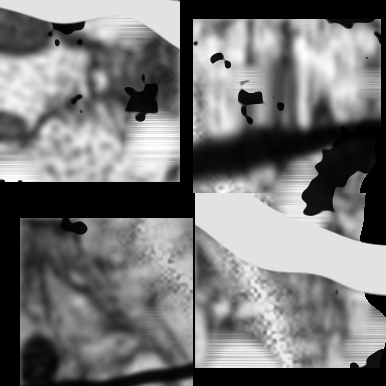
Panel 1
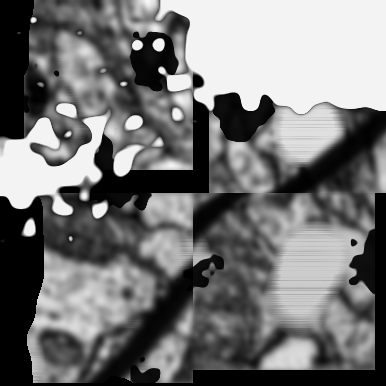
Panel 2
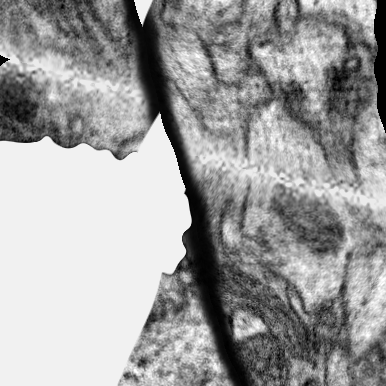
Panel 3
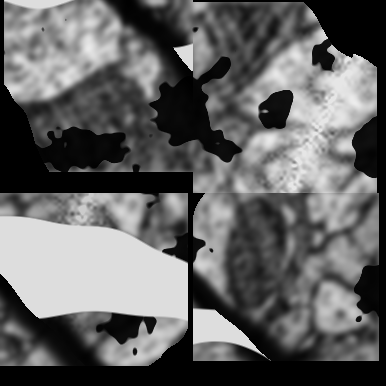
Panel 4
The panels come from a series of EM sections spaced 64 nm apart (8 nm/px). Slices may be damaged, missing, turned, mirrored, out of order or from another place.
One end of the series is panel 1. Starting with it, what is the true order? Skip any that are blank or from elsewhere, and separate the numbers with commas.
1, 2, 3, 4

